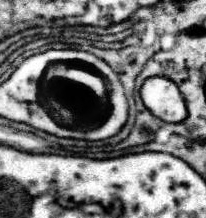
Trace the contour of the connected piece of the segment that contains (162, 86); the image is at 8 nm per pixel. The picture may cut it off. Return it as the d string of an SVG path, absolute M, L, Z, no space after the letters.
M151 77L141 87L145 107L165 123L181 123L189 113L181 91L167 77Z

